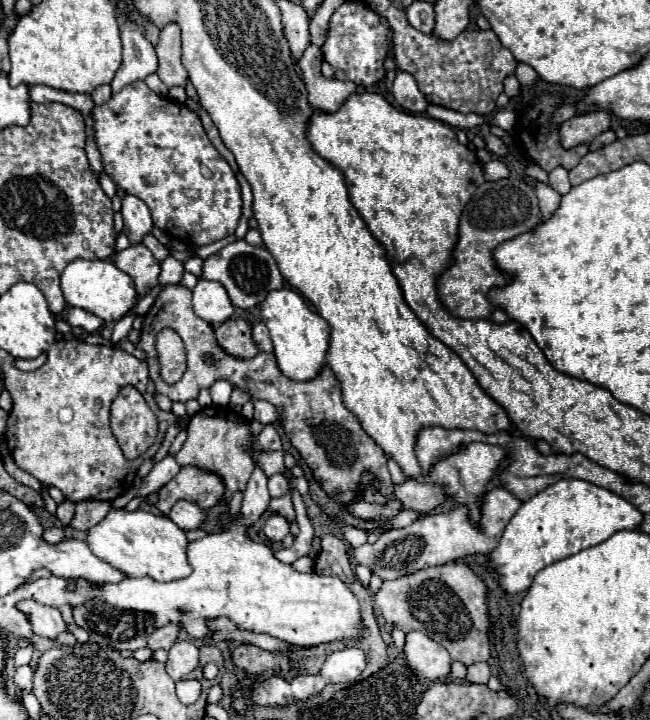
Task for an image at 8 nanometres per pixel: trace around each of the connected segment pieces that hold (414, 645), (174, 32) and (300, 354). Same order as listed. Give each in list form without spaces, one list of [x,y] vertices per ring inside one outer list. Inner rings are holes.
[[[412,630],[406,634],[404,656],[408,660],[408,666],[428,680],[442,680],[450,674],[450,654],[442,644],[424,632]]]
[[[168,24],[160,30],[160,42],[156,46],[158,56],[158,78],[168,86],[186,88],[188,74],[180,62],[180,28],[176,24]]]
[[[292,288],[270,292],[270,296],[266,296],[260,308],[262,308],[262,322],[270,330],[270,338],[274,344],[274,356],[276,356],[280,372],[286,378],[298,380],[298,382],[306,382],[318,376],[318,372],[322,372],[322,368],[326,366],[326,352],[330,344],[328,322],[320,314],[312,312],[308,304],[304,302],[304,298]]]

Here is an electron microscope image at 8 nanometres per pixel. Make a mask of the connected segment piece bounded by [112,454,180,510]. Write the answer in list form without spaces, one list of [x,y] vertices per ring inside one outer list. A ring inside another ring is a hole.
[[[168,454],[162,462],[158,462],[152,470],[150,470],[150,474],[144,478],[144,482],[138,486],[138,488],[130,488],[126,494],[122,494],[122,496],[118,496],[118,498],[114,498],[112,500],[112,504],[114,504],[114,508],[116,510],[120,510],[120,508],[124,508],[132,498],[144,498],[144,496],[148,496],[148,494],[152,494],[152,492],[158,492],[166,482],[170,482],[176,474],[178,474],[178,470],[180,470],[180,466],[176,464],[176,460]]]

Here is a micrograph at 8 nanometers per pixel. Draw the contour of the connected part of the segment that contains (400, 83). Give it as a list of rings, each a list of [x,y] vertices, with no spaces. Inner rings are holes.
[[[398,72],[394,86],[392,86],[394,100],[408,112],[424,112],[428,106],[428,100],[418,90],[416,80],[408,72]]]

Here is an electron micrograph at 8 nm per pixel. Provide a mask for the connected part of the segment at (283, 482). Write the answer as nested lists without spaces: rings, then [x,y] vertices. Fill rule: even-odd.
[[[274,474],[270,480],[268,480],[268,492],[272,498],[280,498],[284,494],[288,494],[290,490],[290,484],[288,480],[282,476],[282,474]]]

